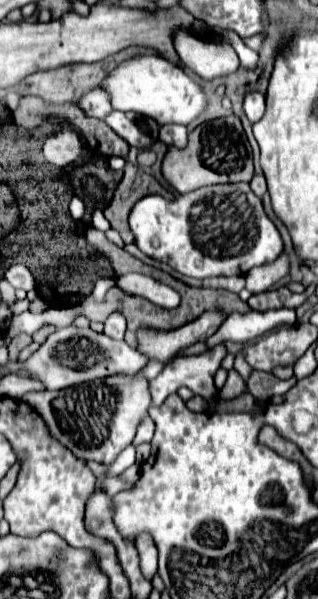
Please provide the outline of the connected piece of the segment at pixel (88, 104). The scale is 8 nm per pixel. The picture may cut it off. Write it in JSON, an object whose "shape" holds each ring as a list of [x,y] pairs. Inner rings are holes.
{"shape":[[[101,89],[89,91],[89,93],[81,99],[81,105],[79,105],[79,107],[83,109],[83,113],[85,113],[87,117],[97,117],[97,119],[105,119],[105,117],[109,115],[109,111],[113,111],[113,109],[109,107],[109,99],[103,95]]]}

